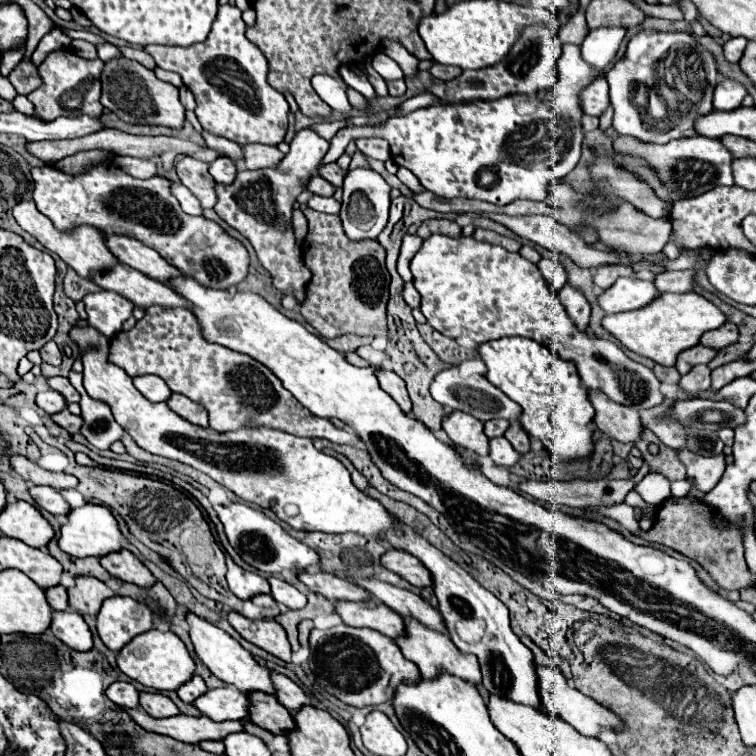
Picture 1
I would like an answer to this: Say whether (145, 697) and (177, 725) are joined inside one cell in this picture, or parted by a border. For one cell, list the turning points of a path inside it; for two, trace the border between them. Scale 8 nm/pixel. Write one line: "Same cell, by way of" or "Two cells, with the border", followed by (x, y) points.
Two cells, with the border (139, 707), (142, 707), (150, 716), (152, 716), (152, 718), (171, 718), (172, 716), (177, 716), (181, 713)

